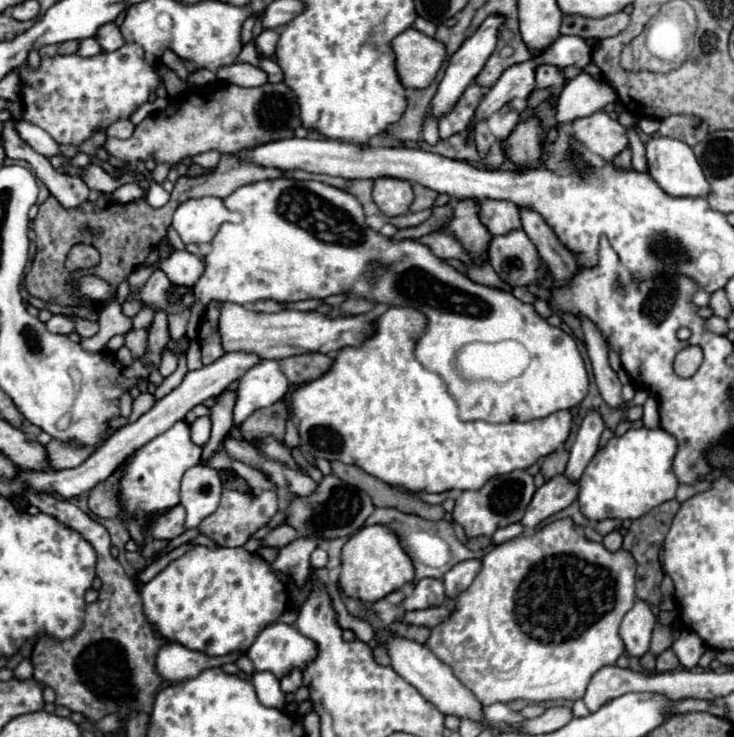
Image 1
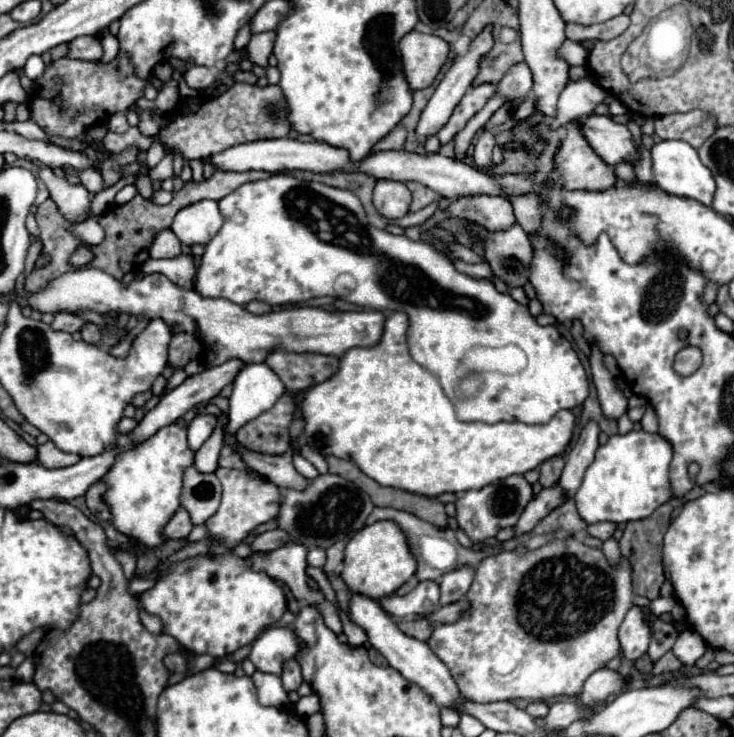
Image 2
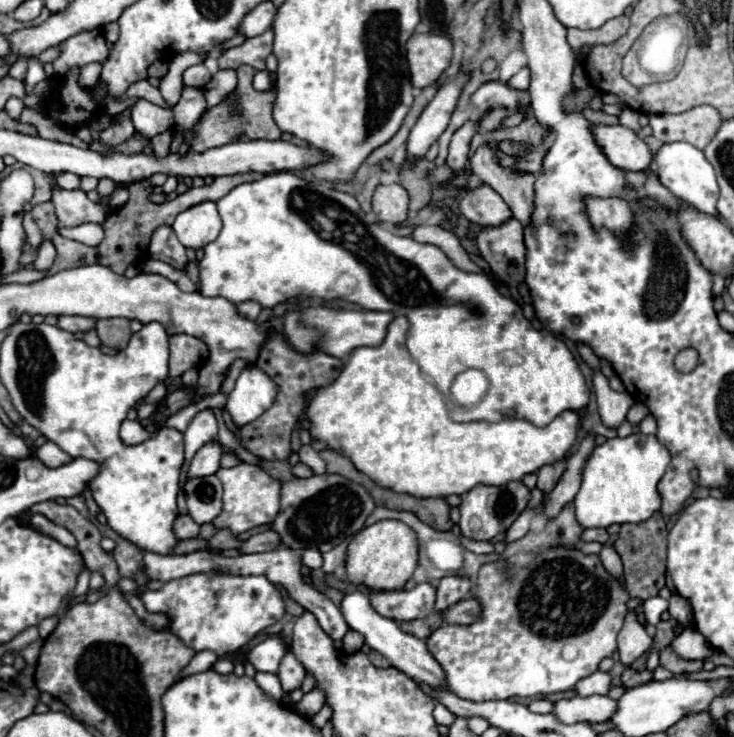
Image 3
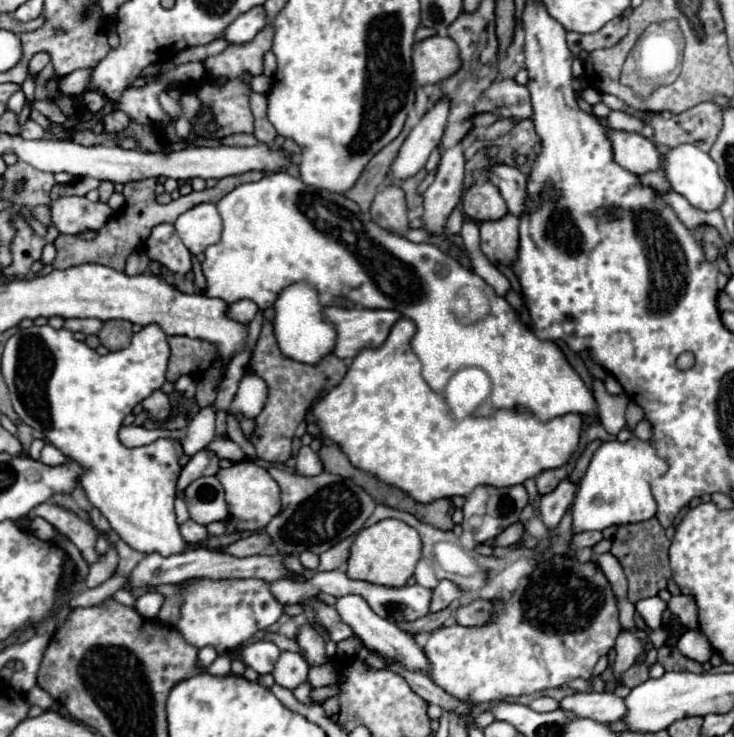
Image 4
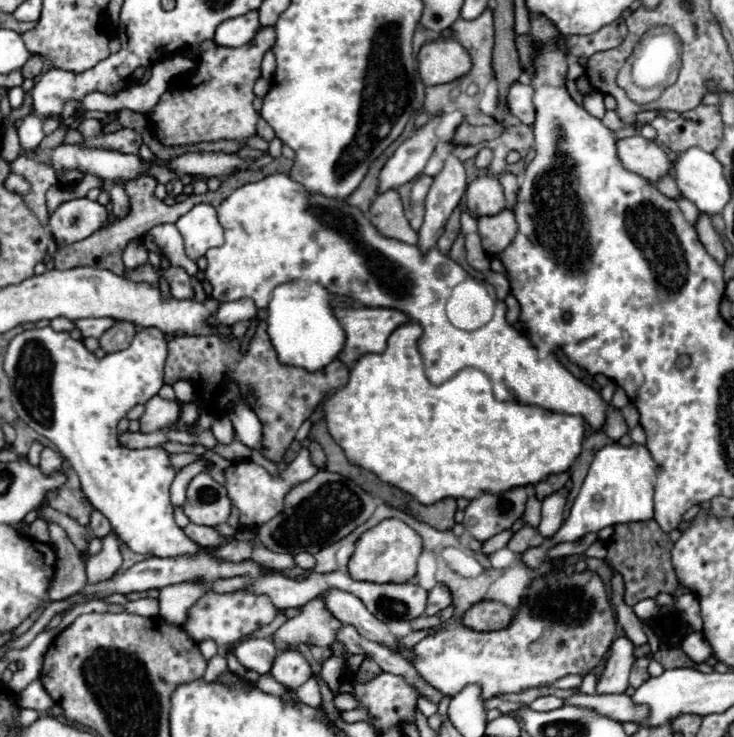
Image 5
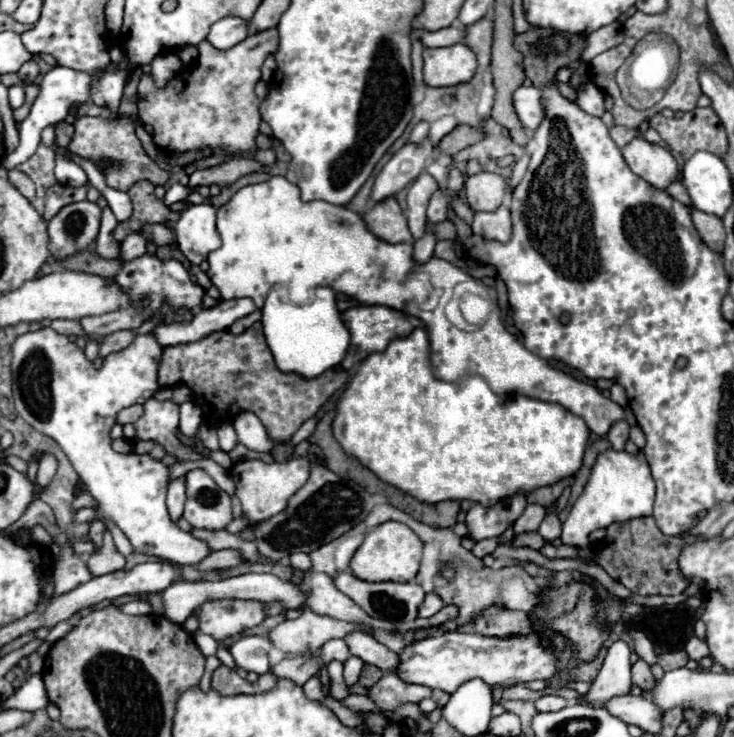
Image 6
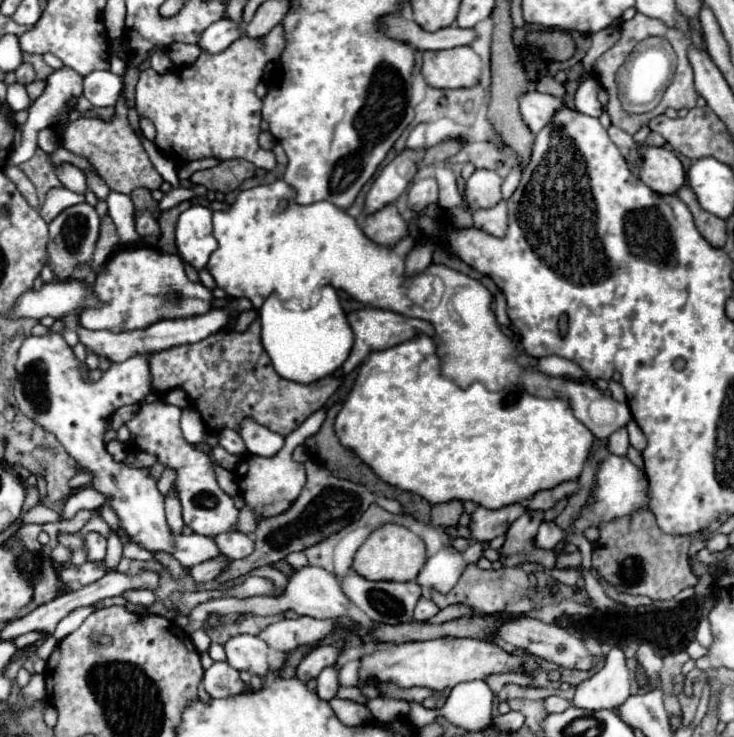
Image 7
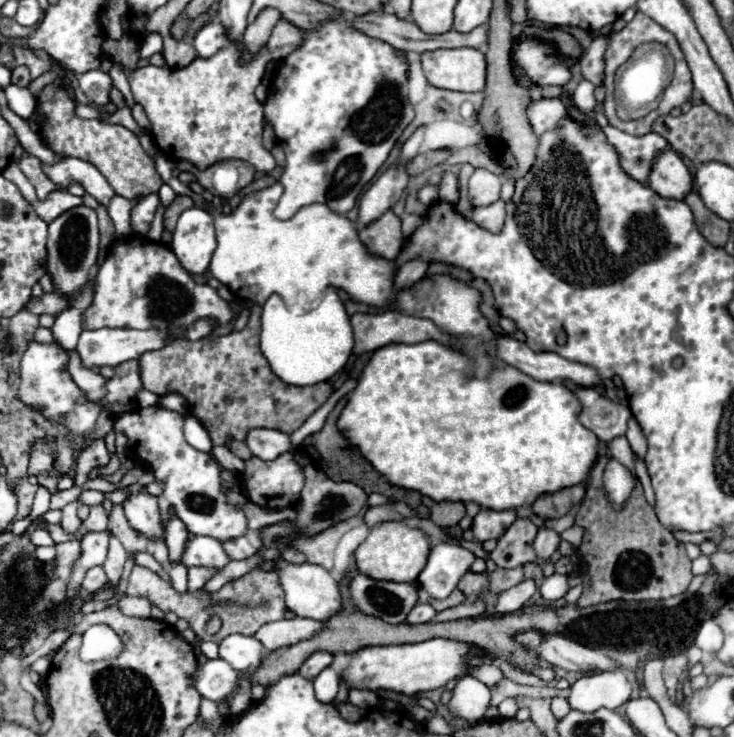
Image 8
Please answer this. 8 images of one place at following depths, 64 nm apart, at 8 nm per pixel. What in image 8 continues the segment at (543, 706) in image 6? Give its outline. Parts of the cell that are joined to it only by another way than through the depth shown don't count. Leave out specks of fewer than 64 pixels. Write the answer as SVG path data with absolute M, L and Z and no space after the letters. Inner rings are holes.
M554 698L554 700L552 700L552 714L554 714L558 720L562 720L568 712L570 712L570 708L568 708L566 698Z

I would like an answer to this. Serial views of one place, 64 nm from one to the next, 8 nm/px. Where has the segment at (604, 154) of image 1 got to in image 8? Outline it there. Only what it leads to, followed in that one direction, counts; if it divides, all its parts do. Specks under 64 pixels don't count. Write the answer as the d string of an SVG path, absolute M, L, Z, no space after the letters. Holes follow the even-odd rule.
M666 150L656 156L656 164L652 166L650 176L650 188L662 198L684 200L686 194L690 194L694 188L694 176L690 174L678 152Z

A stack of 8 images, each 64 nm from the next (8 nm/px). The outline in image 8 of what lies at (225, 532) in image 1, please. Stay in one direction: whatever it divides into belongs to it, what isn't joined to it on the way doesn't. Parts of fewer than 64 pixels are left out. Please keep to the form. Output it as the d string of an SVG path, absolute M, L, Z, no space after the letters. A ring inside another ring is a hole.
M334 392L334 394L324 402L324 406L318 408L318 410L316 410L316 412L314 412L314 414L300 426L294 434L292 434L292 444L294 444L294 448L298 448L306 436L310 436L310 434L322 430L324 420L326 420L328 412L334 408L334 404L338 402L338 398L340 398L340 392ZM286 452L270 462L264 462L260 458L252 458L246 462L244 474L240 474L240 478L248 490L250 502L258 504L264 510L280 510L286 506L294 506L300 500L300 492L304 486L304 474L302 474L300 466L294 462L292 454L294 452Z

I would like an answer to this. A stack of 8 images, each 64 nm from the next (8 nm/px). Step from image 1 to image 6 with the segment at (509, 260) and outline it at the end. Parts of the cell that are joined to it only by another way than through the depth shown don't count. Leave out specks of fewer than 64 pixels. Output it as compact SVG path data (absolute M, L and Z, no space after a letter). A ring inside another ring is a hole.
M498 206L494 212L476 212L472 220L472 232L490 240L508 242L512 232L510 212L506 212L506 206Z

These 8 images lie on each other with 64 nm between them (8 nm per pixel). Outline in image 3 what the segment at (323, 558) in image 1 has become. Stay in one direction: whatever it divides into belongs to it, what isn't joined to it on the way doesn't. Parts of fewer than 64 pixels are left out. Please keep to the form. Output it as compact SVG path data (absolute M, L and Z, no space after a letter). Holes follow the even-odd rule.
M310 548L308 552L302 552L302 564L308 568L320 568L322 566L322 554Z

